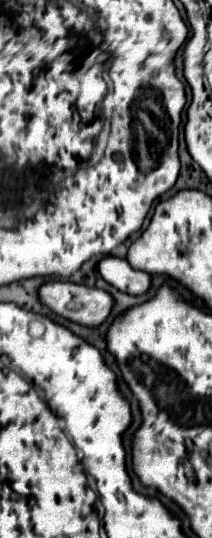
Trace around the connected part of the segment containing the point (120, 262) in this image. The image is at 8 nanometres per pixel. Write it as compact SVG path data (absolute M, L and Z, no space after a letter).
M105 256L103 260L99 260L97 272L113 288L127 294L135 294L135 296L145 294L151 284L151 276L147 272L133 270L127 260L115 258L115 256Z

